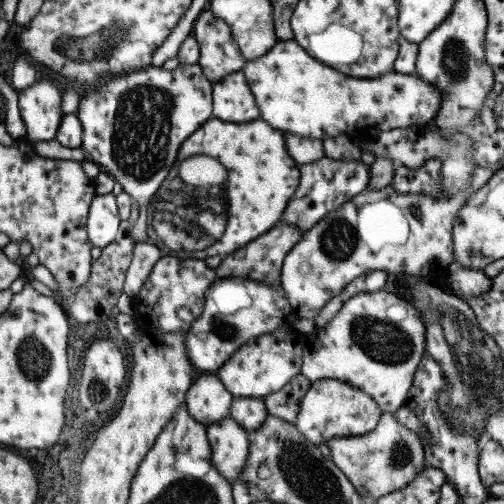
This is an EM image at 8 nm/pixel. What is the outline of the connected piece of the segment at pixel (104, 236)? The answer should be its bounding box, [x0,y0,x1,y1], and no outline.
[86,193,118,247]

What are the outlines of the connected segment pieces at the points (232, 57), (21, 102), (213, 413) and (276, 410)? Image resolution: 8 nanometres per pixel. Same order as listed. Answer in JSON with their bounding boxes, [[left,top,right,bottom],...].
[[191,10,246,83],[17,79,63,147],[184,373,232,426],[262,372,310,424]]

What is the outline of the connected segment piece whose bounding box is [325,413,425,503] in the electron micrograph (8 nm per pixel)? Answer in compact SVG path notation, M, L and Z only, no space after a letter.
M381 413L371 432L355 437L333 436L325 443L333 464L348 478L357 495L369 503L403 489L425 467L419 435L399 425L391 413Z

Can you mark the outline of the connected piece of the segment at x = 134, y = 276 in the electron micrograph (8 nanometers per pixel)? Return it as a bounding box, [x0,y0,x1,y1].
[122,242,161,296]

